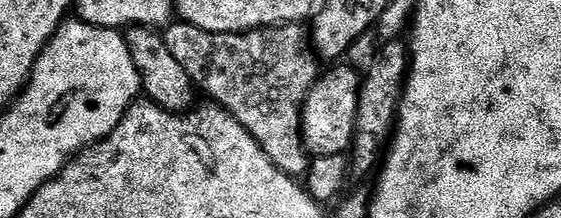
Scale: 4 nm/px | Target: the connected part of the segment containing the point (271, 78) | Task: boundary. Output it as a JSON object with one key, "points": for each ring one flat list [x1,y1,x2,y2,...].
{"points":[[177,20,164,27,163,37,167,48,171,48,171,56,183,64,183,72,187,72,194,87,209,97,206,99,231,112,231,116,251,132,259,148,263,148,284,174,301,176,308,171,311,158,301,137,301,108,317,83,319,58,311,49,311,38,304,25,286,24,263,30,244,30,242,34,224,34,207,32,203,28,195,28,195,24]]}

